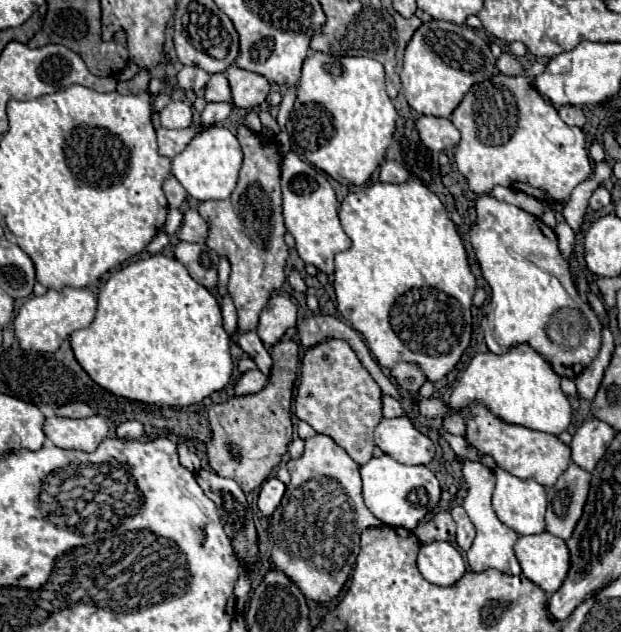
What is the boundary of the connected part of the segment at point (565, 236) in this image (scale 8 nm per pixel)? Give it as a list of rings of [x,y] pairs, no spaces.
[[[560,221],[560,223],[554,227],[554,231],[556,231],[556,235],[558,235],[560,251],[562,251],[564,257],[568,259],[572,247],[574,247],[574,233],[572,233],[572,229],[568,227],[568,223],[564,223],[564,221]]]

